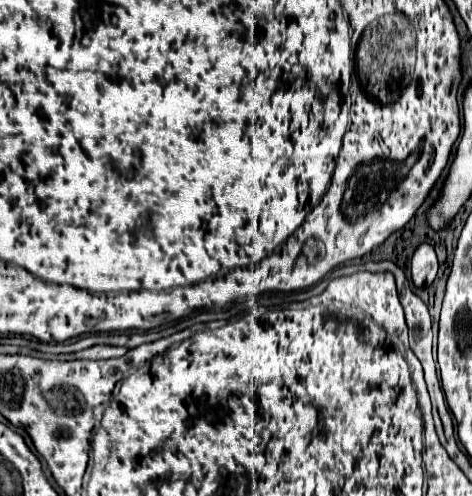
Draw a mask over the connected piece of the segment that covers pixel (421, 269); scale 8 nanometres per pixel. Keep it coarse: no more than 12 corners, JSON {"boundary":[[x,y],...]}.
{"boundary":[[421,243],[411,259],[411,281],[429,287],[437,275],[433,245]]}

